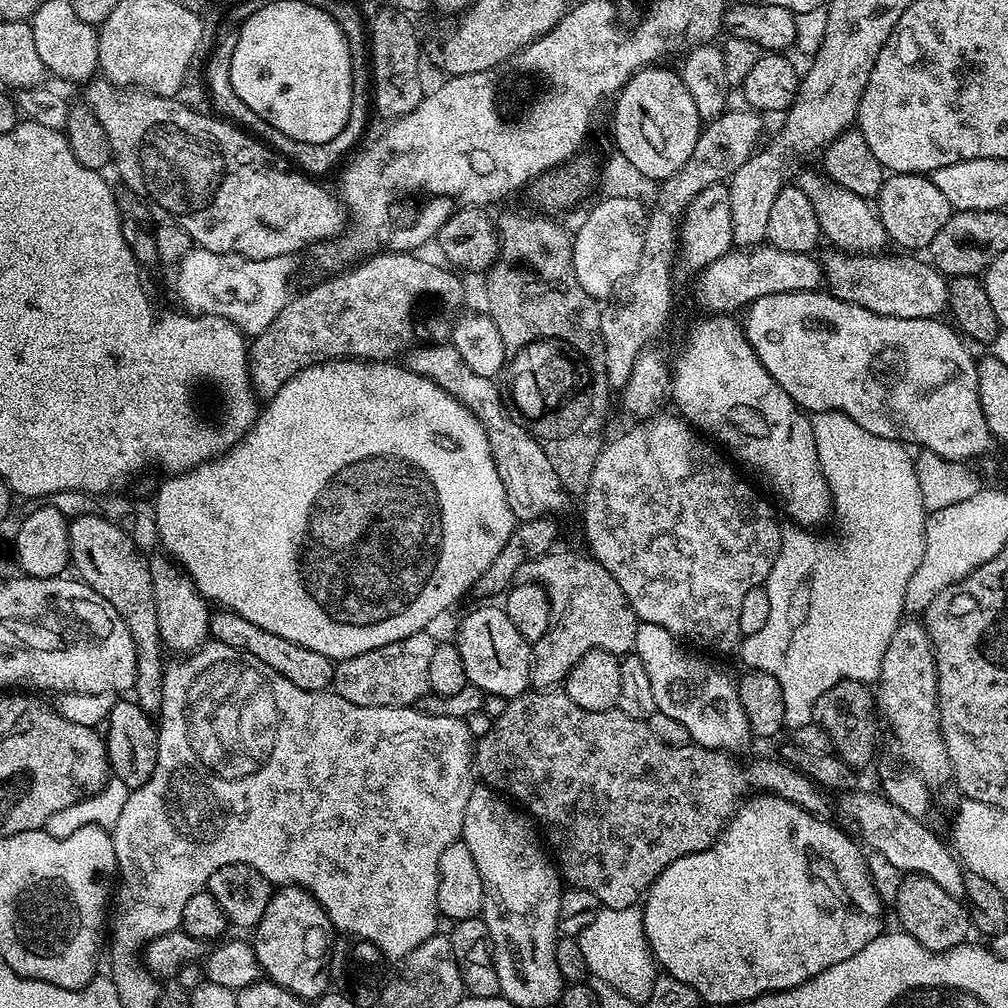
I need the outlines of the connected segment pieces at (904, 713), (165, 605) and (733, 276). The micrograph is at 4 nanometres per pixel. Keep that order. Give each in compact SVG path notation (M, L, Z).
M904 618L894 630L890 646L886 649L880 667L880 679L874 688L874 697L879 715L882 714L888 719L888 724L896 735L896 744L904 755L903 763L916 770L932 768L940 763L943 765L946 760L944 740L940 736L937 690L936 650L932 646L928 631L919 619Z
M159 555L148 560L148 569L152 572L160 642L169 653L191 654L203 648L209 639L210 608L187 575L167 555Z
M766 242L753 248L732 248L699 271L694 296L706 311L730 314L766 294L815 291L824 280L823 265L812 258L809 253L780 250Z

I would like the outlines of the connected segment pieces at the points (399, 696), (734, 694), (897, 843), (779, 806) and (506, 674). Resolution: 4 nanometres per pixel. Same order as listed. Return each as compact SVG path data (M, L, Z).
M428 630L415 632L406 638L402 638L398 642L390 642L386 646L378 646L374 650L366 650L366 654L358 654L354 658L346 658L345 660L339 661L339 663L336 664L336 678L334 681L334 691L336 695L346 698L346 702L354 702L358 706L382 706L383 708L410 708L415 706L420 698L430 692L428 686L428 679L430 678L430 661L438 643L437 637L432 637L430 633L431 631Z
M637 623L634 654L642 658L642 666L646 666L650 686L654 689L656 711L678 718L701 748L718 748L721 752L736 754L750 740L737 681L695 656L700 654L687 650L692 651L662 626Z
M863 790L849 791L841 795L840 808L860 827L859 839L872 847L873 853L880 853L903 874L929 877L942 890L956 899L964 896L964 870L957 857L917 816L907 814L901 807L894 806L883 797L867 796Z
M756 794L745 799L737 807L733 817L724 826L723 832L716 837L716 843L705 852L691 852L688 856L678 858L670 866L656 876L656 881L646 893L643 901L644 933L648 939L656 963L667 975L678 978L678 982L686 982L686 986L694 986L701 1001L707 1004L743 1005L746 1000L766 996L774 992L784 992L788 988L797 988L810 978L822 974L830 966L838 962L846 962L862 946L874 942L874 938L882 935L880 928L880 907L882 901L871 880L870 864L864 861L860 853L861 845L851 840L840 828L819 820L807 808L800 808L786 798L778 798L771 794Z
M484 602L481 608L476 608L460 624L460 633L454 637L456 649L462 654L462 663L466 665L466 678L468 683L481 689L485 694L498 694L499 696L520 696L529 691L532 678L532 649L533 645L522 634L518 634L518 629L514 627L514 622L504 612L503 607L494 605L492 602Z

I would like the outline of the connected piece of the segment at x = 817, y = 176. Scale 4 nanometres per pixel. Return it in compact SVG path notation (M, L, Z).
M810 172L803 176L802 180L799 179L799 186L803 192L809 196L816 214L816 218L819 222L819 228L823 237L827 238L833 243L831 244L835 249L839 251L845 251L849 254L861 254L861 255L873 255L881 253L881 250L888 244L888 239L885 234L885 227L882 226L879 215L875 212L875 209L864 199L844 188L838 187L837 184L828 179L823 173Z

